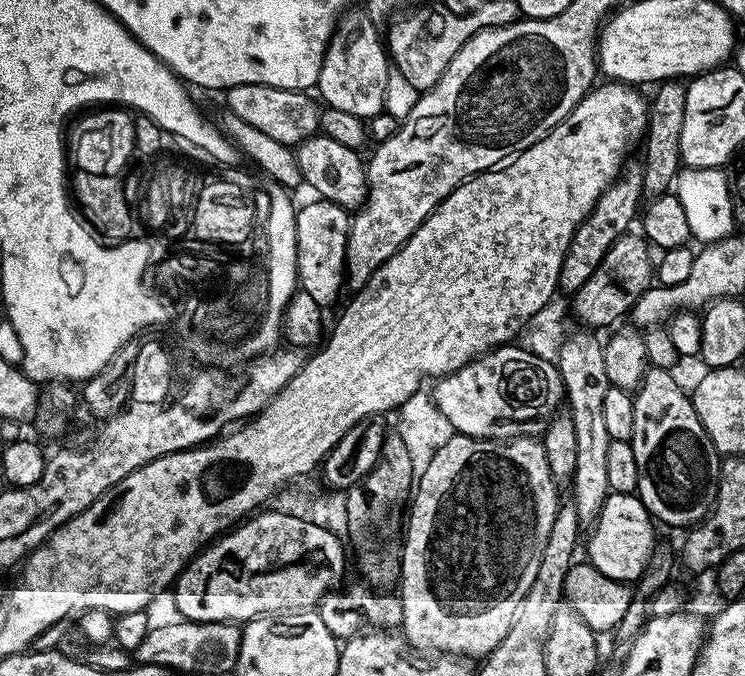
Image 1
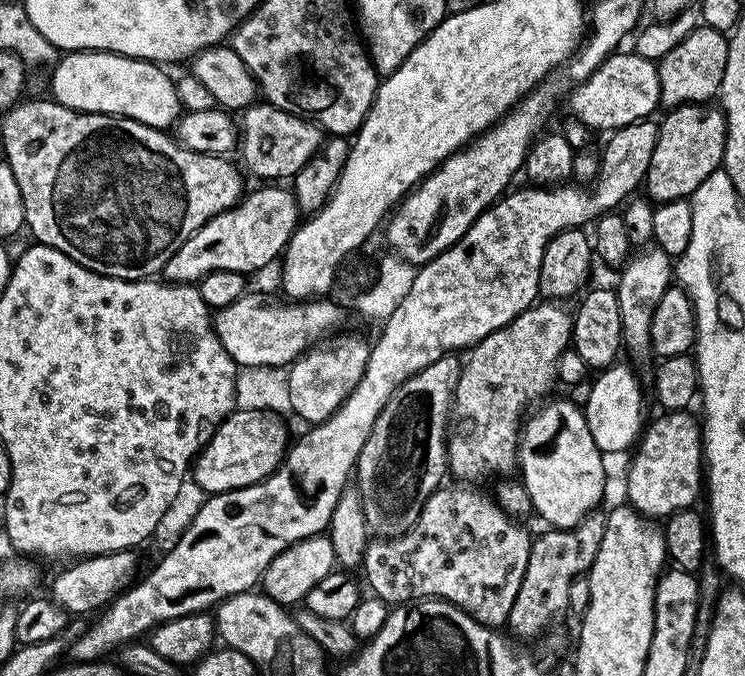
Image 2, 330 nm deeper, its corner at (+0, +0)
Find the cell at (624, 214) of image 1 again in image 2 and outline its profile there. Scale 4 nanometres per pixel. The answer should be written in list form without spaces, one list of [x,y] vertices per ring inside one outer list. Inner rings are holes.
[[[713,28],[694,29],[670,54],[658,61],[660,69],[660,102],[671,110],[680,104],[702,104],[711,101],[722,86],[722,74],[726,74],[728,36]]]

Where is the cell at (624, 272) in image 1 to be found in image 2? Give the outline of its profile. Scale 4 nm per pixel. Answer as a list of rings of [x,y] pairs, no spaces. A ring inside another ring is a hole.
[[[715,103],[680,104],[667,115],[664,121],[659,121],[654,154],[650,154],[650,166],[643,183],[648,199],[656,204],[691,198],[698,186],[702,186],[702,182],[706,182],[706,178],[710,178],[710,174],[714,174],[723,165],[726,146],[726,118]]]

